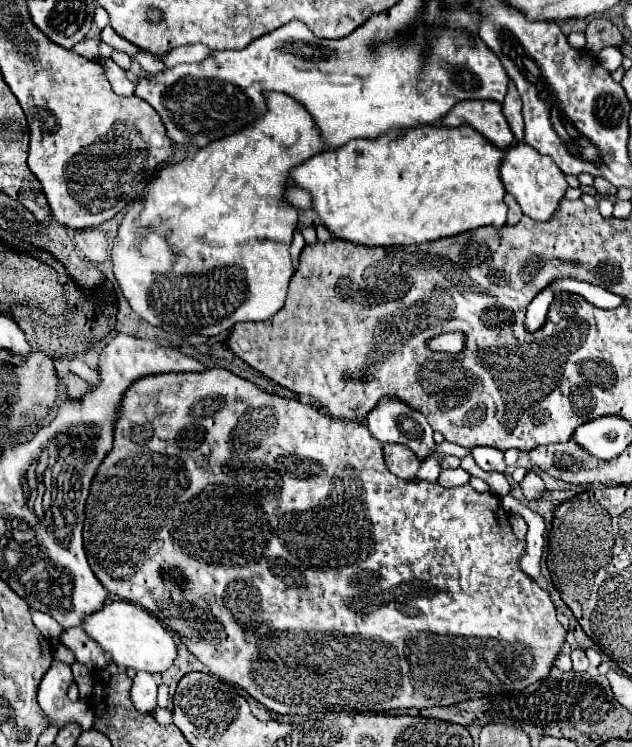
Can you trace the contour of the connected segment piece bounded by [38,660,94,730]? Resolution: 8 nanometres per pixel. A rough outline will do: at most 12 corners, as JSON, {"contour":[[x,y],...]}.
{"contour":[[54,660],[38,686],[48,726],[90,730],[94,709],[68,700],[70,666]]}

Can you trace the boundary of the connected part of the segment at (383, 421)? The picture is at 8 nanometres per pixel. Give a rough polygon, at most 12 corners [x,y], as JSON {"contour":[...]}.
{"contour":[[394,398],[368,414],[378,442],[408,446],[426,460],[436,450],[424,414]]}

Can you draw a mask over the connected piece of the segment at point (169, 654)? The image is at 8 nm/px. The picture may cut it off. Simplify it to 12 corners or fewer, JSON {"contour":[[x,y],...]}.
{"contour":[[114,600],[82,628],[124,668],[160,674],[174,632],[146,608]]}

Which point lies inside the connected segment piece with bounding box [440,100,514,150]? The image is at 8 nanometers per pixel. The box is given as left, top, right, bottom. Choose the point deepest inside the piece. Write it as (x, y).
(485, 116)

